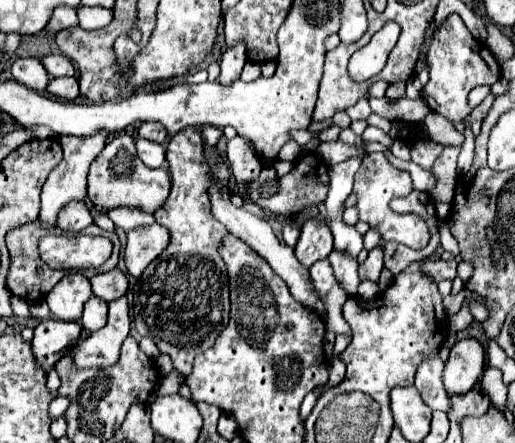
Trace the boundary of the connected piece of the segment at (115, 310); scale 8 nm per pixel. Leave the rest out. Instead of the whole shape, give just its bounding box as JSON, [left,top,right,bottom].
[75,299,131,367]

